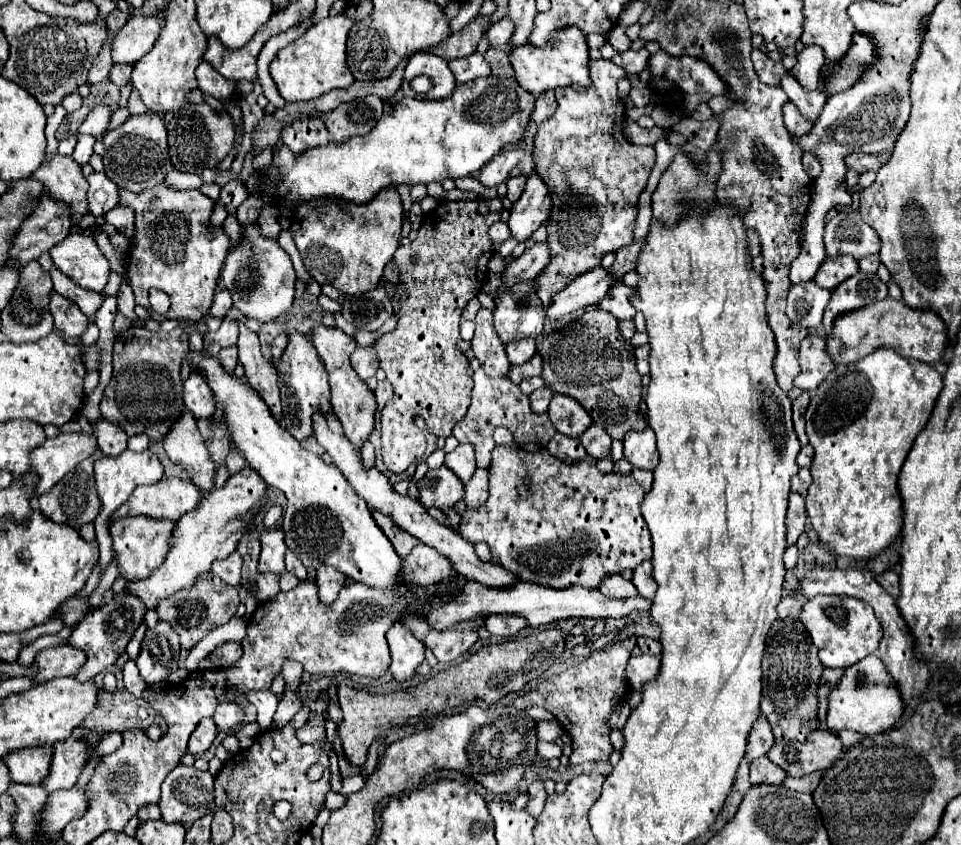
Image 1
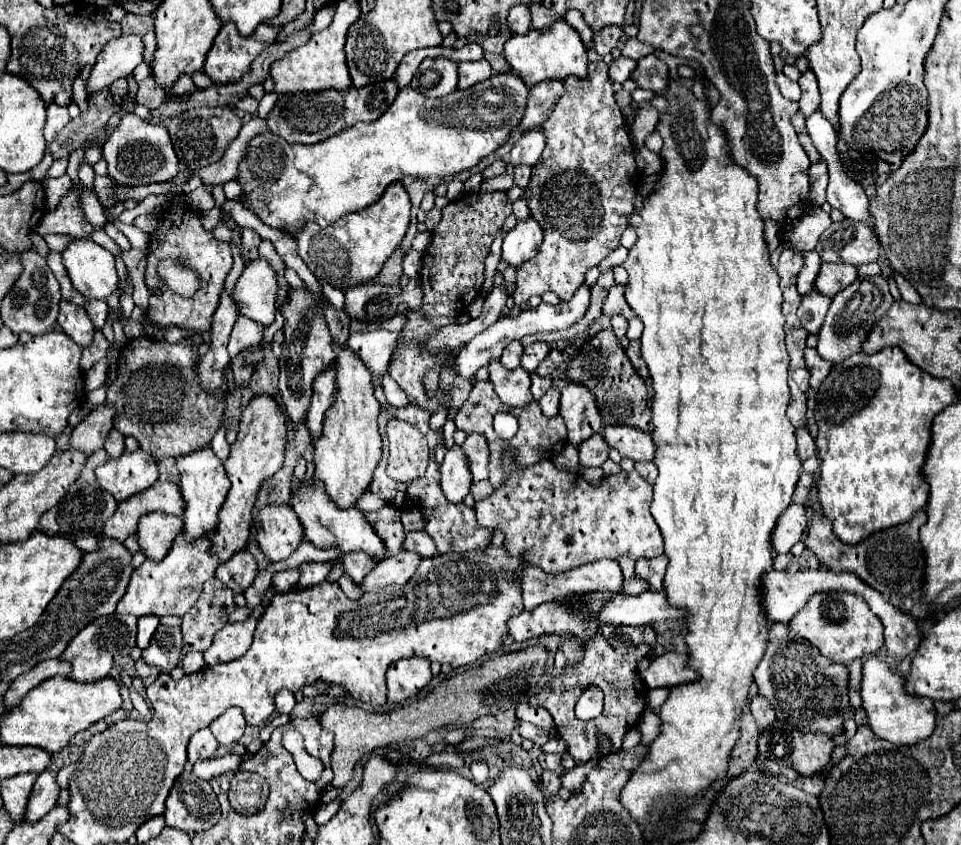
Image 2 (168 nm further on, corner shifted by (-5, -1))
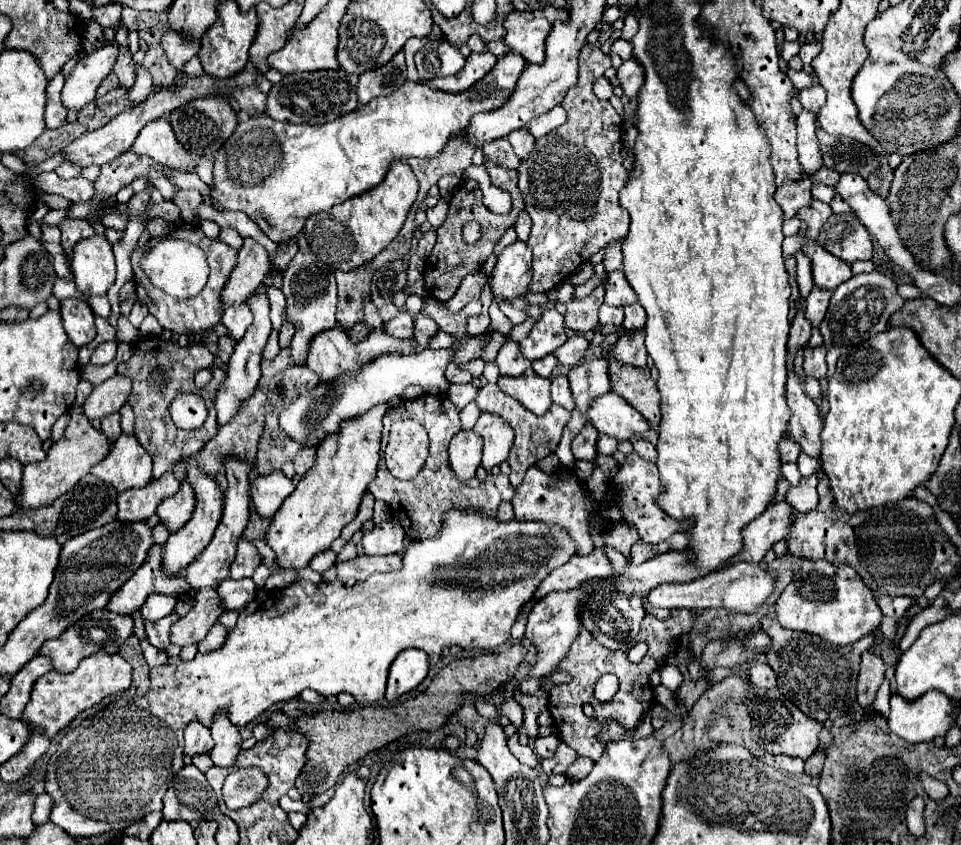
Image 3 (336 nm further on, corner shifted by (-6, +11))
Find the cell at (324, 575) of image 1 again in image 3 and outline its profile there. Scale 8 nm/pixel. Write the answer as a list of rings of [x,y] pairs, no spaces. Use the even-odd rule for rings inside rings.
[[[388,518],[374,526],[370,532],[364,532],[362,546],[368,556],[384,556],[402,552],[404,550],[402,540],[404,540],[402,524],[396,518]]]

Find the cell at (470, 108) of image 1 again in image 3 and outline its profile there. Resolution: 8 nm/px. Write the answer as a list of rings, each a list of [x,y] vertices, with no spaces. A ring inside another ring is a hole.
[[[508,52],[506,56],[498,58],[490,74],[478,80],[472,88],[458,94],[434,90],[426,84],[408,80],[406,84],[402,84],[402,88],[398,88],[398,92],[382,96],[382,100],[372,100],[370,104],[360,106],[354,112],[322,126],[294,126],[288,122],[274,122],[266,114],[250,116],[246,122],[238,124],[230,140],[226,140],[226,144],[216,154],[212,202],[218,210],[240,210],[248,214],[274,242],[292,240],[302,232],[308,216],[326,212],[332,206],[360,196],[380,184],[394,160],[440,156],[448,140],[470,126],[474,114],[498,110],[510,100],[524,68],[526,62],[522,60],[522,56]]]

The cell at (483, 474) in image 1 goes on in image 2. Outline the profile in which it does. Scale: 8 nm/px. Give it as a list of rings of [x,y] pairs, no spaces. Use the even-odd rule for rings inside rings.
[[[483,480],[483,482],[477,482],[477,484],[471,486],[471,494],[479,502],[479,500],[485,500],[489,494],[493,494],[493,488],[491,488],[491,484],[487,480]]]

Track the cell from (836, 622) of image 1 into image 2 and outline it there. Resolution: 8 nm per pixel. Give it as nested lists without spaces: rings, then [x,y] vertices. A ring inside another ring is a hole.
[[[819,592],[813,594],[807,604],[789,620],[789,634],[809,640],[813,646],[819,648],[823,656],[827,656],[833,662],[853,662],[855,658],[865,658],[869,654],[877,654],[883,646],[883,624],[881,620],[871,612],[863,596],[849,594],[849,592]]]

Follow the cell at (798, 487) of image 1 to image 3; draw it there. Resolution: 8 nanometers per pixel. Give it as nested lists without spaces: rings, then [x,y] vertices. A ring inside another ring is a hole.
[[[784,464],[784,466],[782,466],[782,474],[784,474],[784,478],[786,478],[792,486],[798,486],[800,480],[802,480],[796,464]]]

